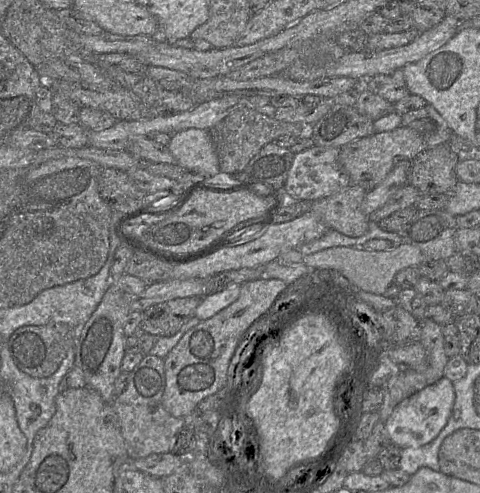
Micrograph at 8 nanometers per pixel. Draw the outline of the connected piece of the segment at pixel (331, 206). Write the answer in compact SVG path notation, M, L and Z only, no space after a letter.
M349 185L343 190L311 203L310 211L328 229L336 230L349 237L363 236L369 227L369 216L361 210L367 190Z

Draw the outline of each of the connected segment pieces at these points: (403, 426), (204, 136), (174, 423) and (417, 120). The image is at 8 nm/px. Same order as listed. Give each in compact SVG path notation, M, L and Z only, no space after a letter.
M442 377L436 383L402 400L385 422L385 428L391 443L401 449L420 447L430 443L446 425L451 415L454 401L454 385L446 377Z
M190 128L172 134L168 147L181 167L205 176L220 172L218 154L207 129Z
M148 354L129 373L126 389L112 401L128 456L131 459L140 459L151 454L172 453L178 434L185 427L184 418L173 417L163 407L164 389L164 359Z
M430 104L402 115L401 126L415 130L427 148L447 144L453 135L445 119Z

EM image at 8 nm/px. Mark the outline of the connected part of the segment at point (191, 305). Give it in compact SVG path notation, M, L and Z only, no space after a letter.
M177 298L149 307L143 312L140 332L159 337L173 336L195 316L201 298Z

